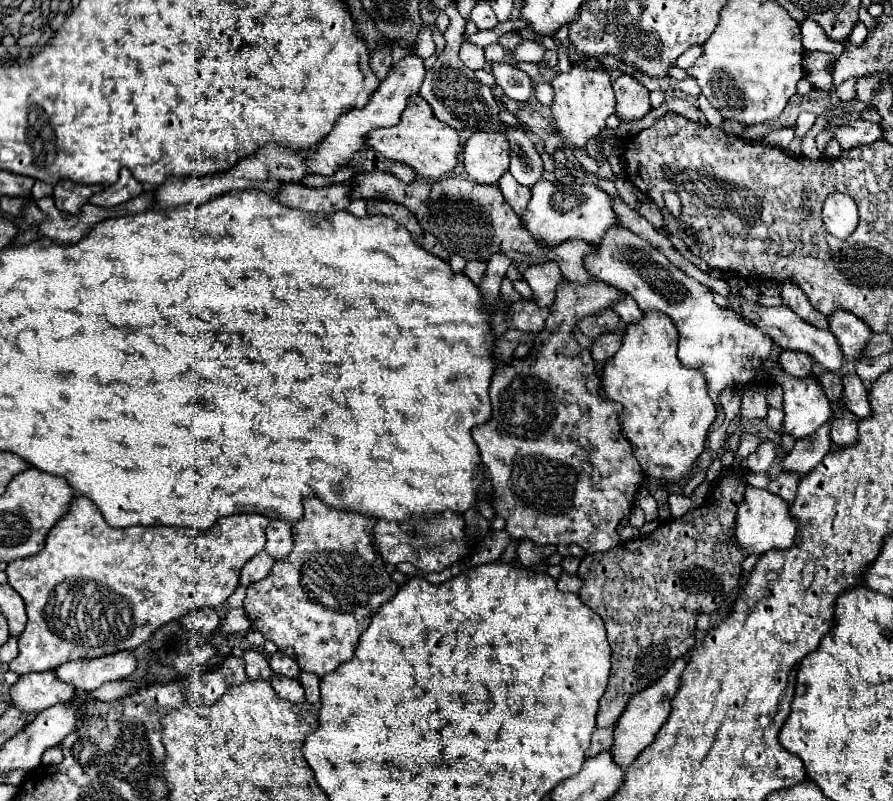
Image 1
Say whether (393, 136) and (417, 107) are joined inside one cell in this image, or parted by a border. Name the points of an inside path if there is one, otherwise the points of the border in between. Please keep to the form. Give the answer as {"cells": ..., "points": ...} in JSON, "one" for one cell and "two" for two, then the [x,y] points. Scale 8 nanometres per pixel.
{"cells":"one","points":[[393,137],[400,142]]}

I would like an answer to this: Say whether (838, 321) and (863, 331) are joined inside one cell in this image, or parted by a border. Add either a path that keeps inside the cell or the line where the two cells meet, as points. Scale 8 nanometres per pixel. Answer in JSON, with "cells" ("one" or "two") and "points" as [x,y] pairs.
{"cells":"one","points":[[851,320]]}

